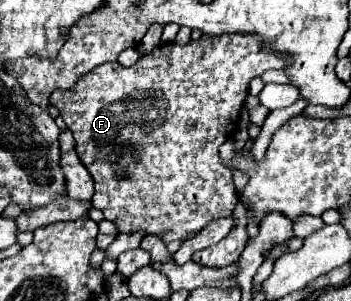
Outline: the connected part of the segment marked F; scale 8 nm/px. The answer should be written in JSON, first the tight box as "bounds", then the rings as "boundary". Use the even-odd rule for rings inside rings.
{"bounds":[50,34,290,244],"boundary":[[[226,34],[226,36],[200,36],[196,42],[188,42],[184,46],[180,44],[160,44],[152,54],[142,56],[134,66],[124,68],[118,62],[106,62],[98,68],[94,68],[90,74],[82,76],[72,90],[56,90],[50,96],[50,104],[60,110],[60,116],[64,118],[66,126],[72,130],[74,140],[76,140],[76,152],[82,164],[88,168],[90,176],[94,178],[94,196],[92,196],[92,206],[104,212],[104,218],[116,224],[118,232],[136,232],[136,230],[146,230],[150,234],[160,236],[166,244],[174,240],[188,240],[190,236],[196,236],[206,224],[226,218],[234,212],[238,204],[238,192],[234,180],[232,180],[232,170],[228,170],[218,156],[220,144],[224,144],[228,138],[234,136],[234,130],[238,126],[238,116],[244,106],[244,100],[248,96],[248,82],[254,76],[262,76],[266,70],[282,70],[290,66],[290,56],[278,56],[276,52],[266,52],[262,50],[262,38],[258,34]]]}

